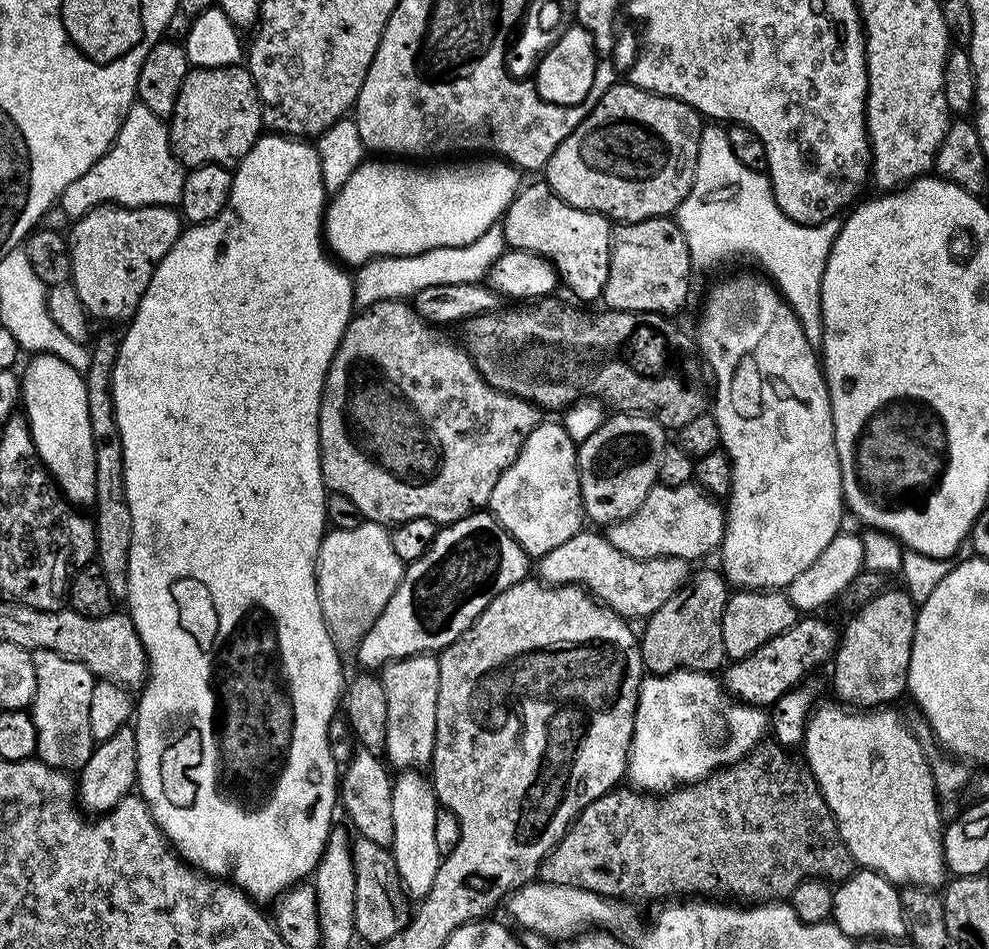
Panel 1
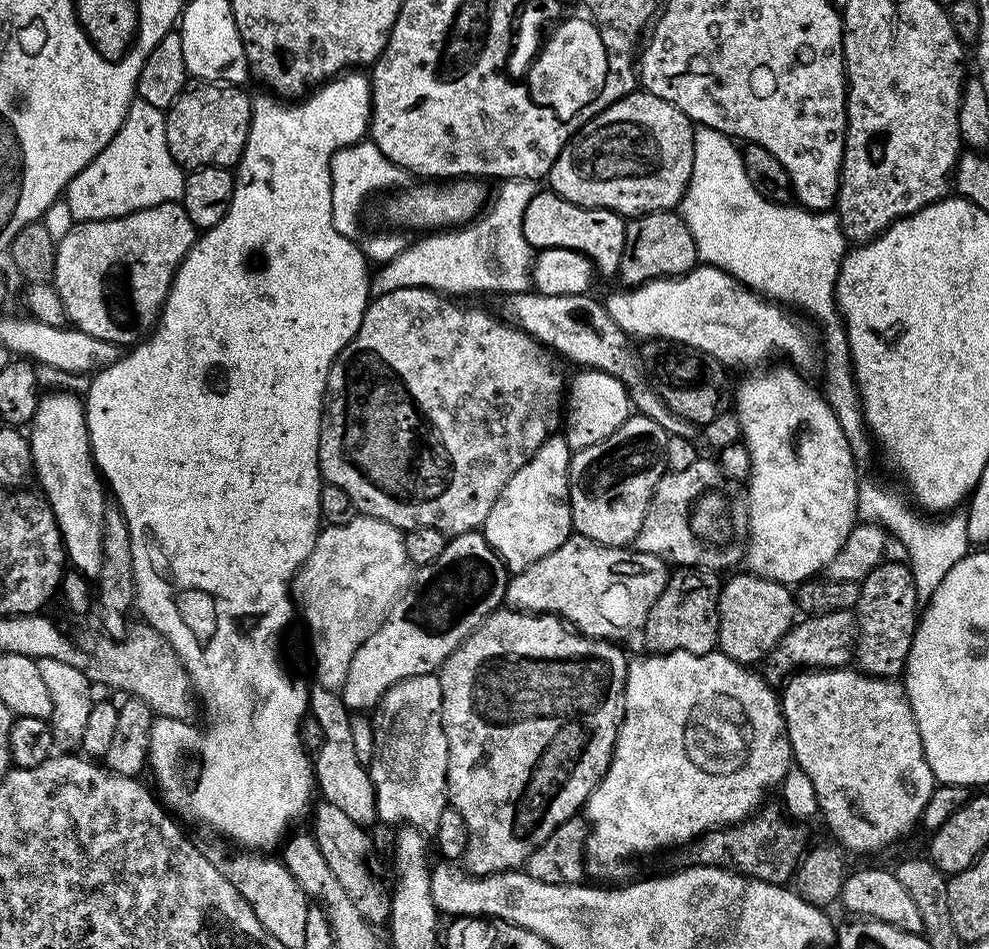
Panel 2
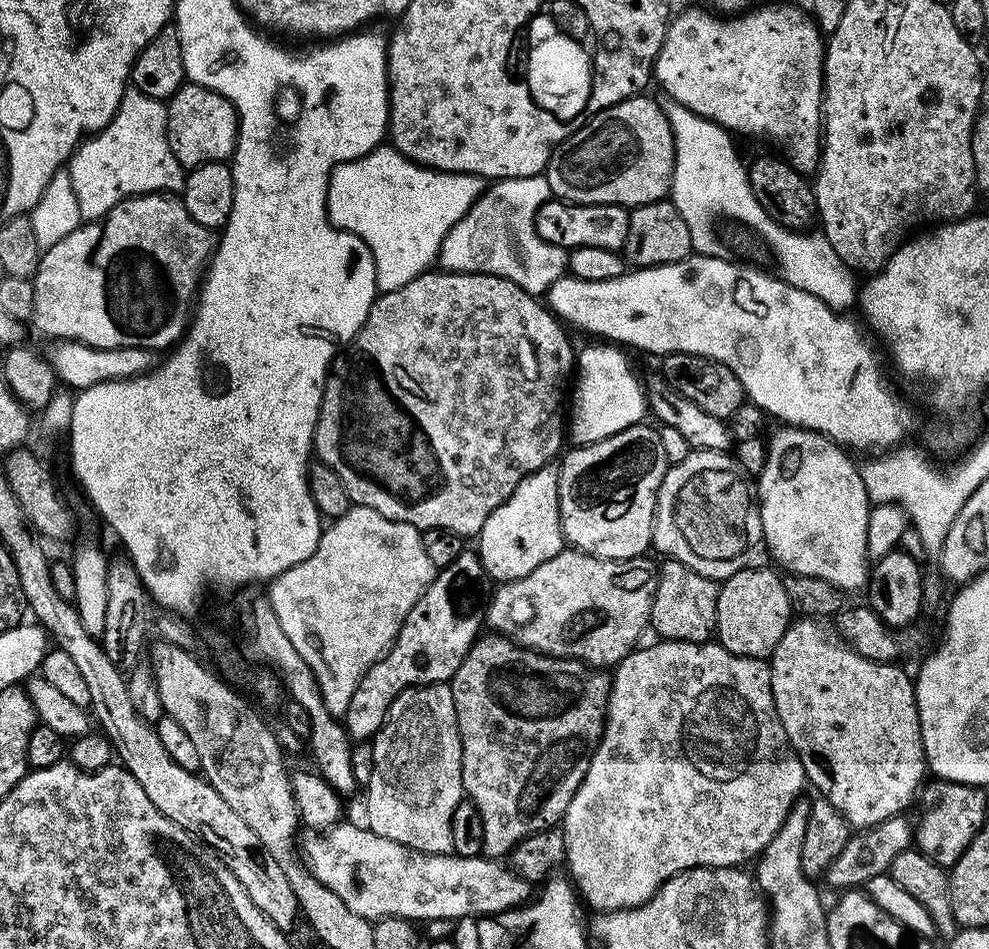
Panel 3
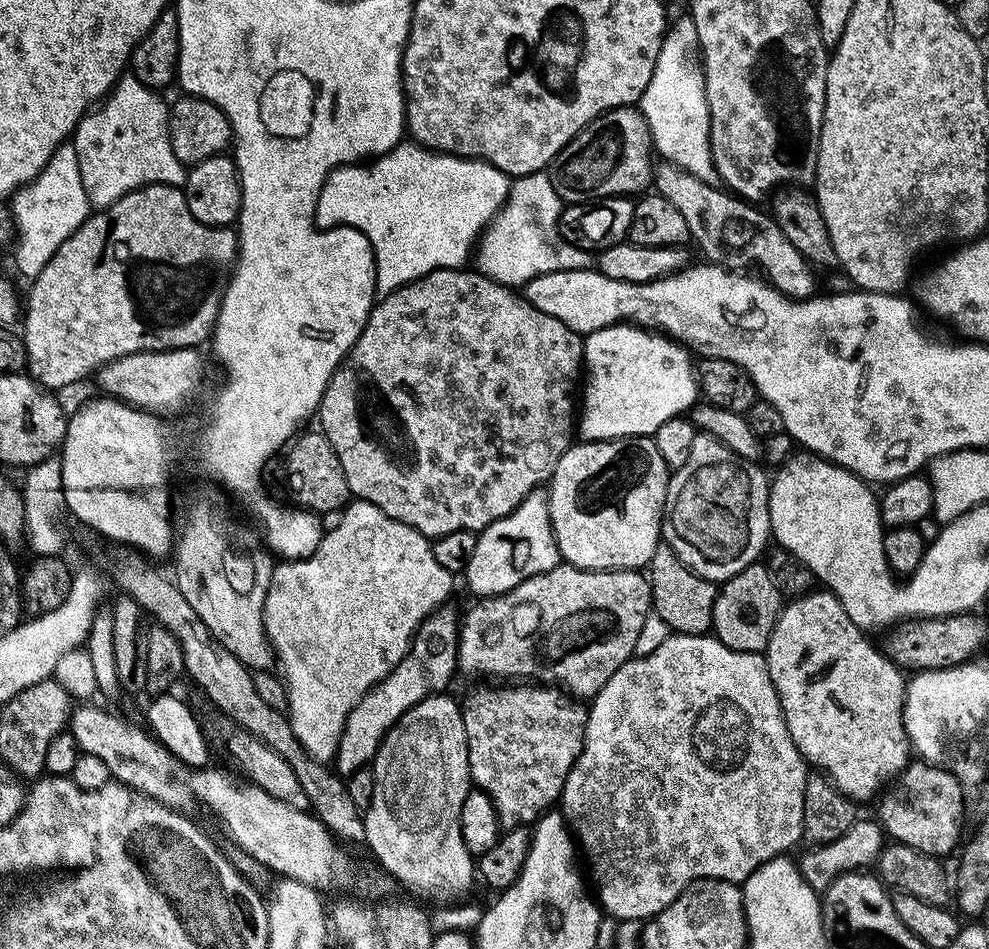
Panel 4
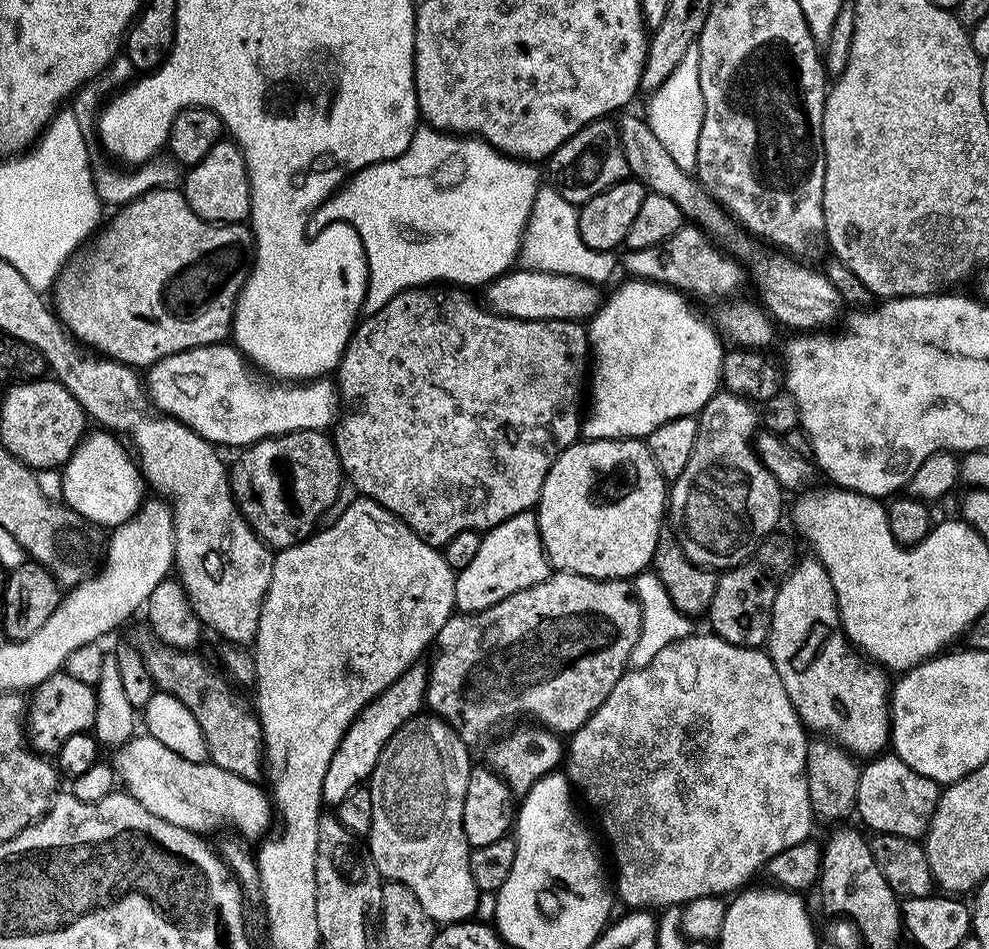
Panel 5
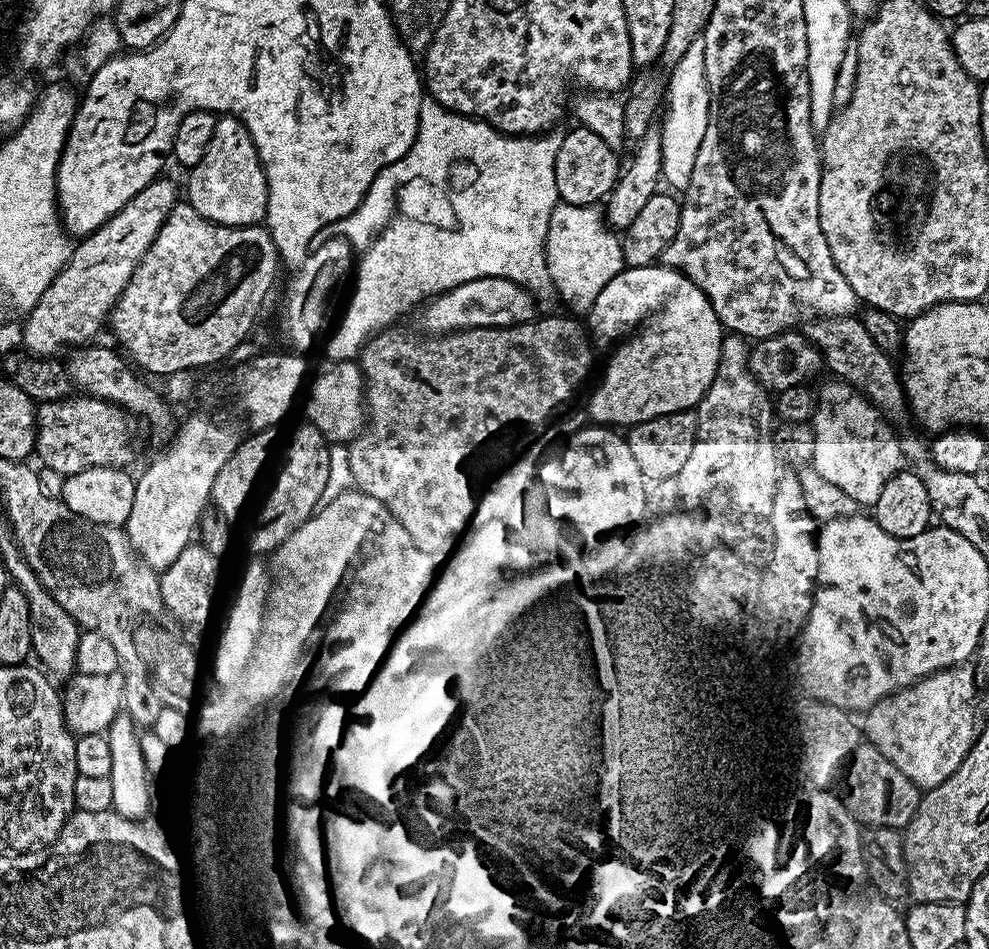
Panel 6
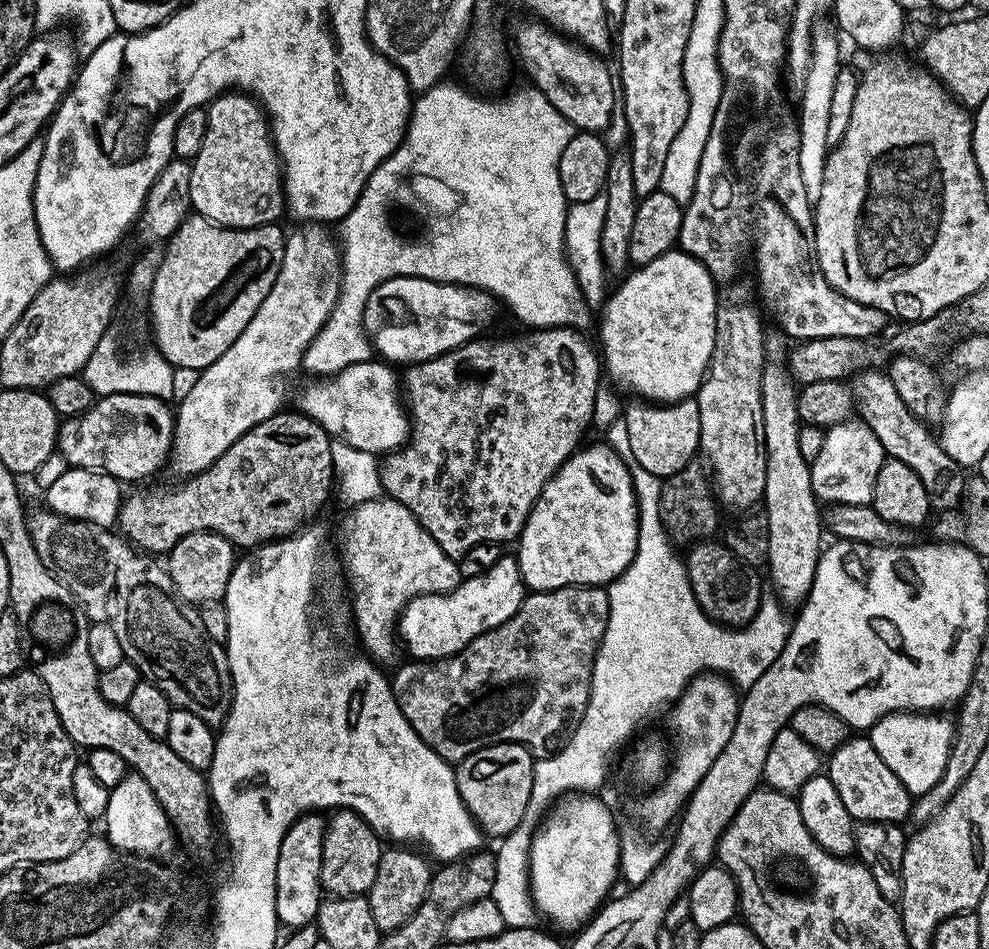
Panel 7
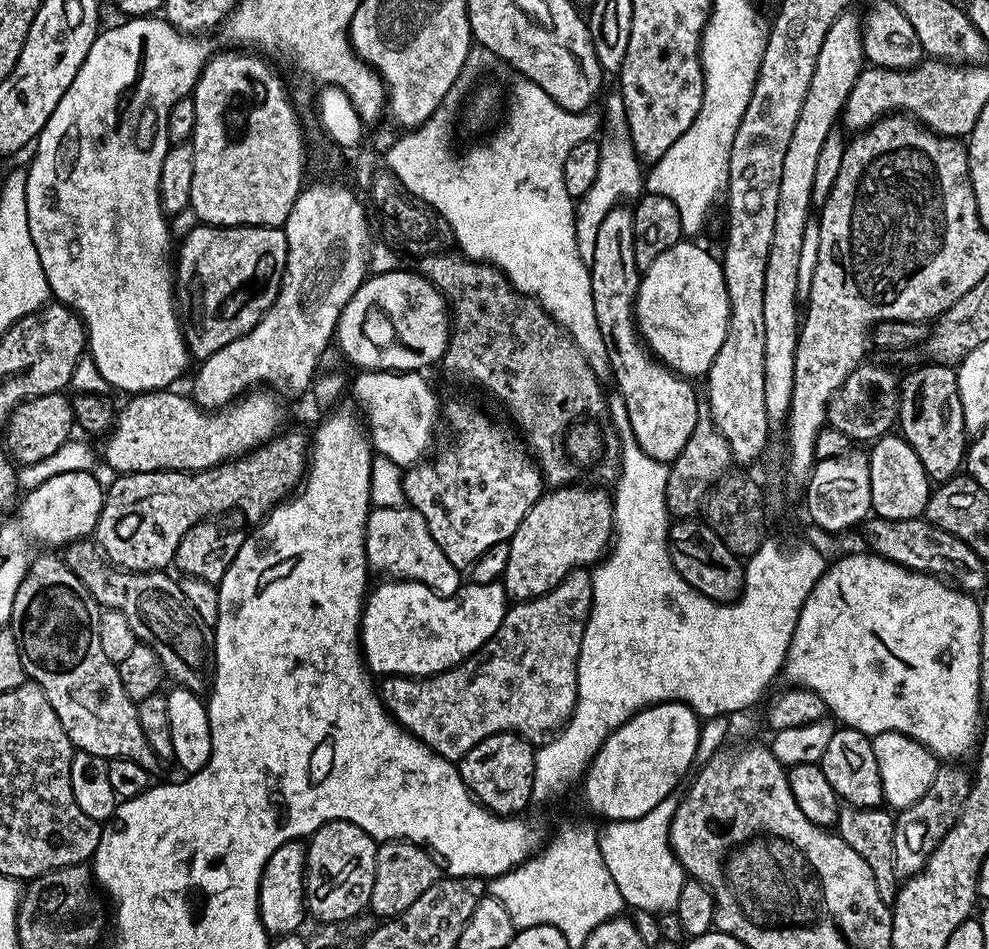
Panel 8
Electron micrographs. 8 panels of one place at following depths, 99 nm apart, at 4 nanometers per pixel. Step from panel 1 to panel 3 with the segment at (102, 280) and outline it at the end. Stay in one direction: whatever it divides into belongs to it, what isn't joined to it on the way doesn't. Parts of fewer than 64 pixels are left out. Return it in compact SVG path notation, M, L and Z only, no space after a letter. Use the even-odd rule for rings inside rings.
M147 192L144 196L130 196L128 199L118 202L114 210L110 210L100 220L90 220L81 223L80 227L74 229L62 242L54 242L54 246L43 249L40 264L37 266L36 274L31 278L34 286L34 310L30 321L44 336L53 336L53 341L77 340L82 344L89 344L95 348L121 348L122 346L134 346L135 348L171 349L179 344L184 332L188 329L194 311L198 289L204 279L204 273L208 267L208 261L216 250L218 243L213 229L202 226L190 218L183 199L179 195L166 192Z

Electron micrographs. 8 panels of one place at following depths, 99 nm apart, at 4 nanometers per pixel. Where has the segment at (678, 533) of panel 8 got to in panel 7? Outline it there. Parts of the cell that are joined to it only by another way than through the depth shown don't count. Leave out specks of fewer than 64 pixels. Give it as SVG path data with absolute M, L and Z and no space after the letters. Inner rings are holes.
M696 542L687 549L686 565L693 593L709 619L720 625L747 626L762 601L760 580L751 567L745 566L723 543Z

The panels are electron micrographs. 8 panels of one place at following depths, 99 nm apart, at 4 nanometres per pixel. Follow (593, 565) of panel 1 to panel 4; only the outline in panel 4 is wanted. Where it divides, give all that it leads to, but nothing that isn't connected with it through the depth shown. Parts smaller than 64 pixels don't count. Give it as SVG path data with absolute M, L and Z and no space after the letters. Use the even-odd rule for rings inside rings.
M563 562L556 565L554 570L550 570L549 572L543 572L542 574L538 574L537 576L532 576L526 582L522 582L518 587L514 589L513 592L503 592L501 596L494 596L491 598L481 599L479 602L476 602L476 605L473 606L472 609L469 610L468 613L463 613L462 619L460 620L460 639L456 645L456 658L458 661L458 668L461 673L463 672L485 672L488 676L497 676L497 681L500 682L516 682L516 681L524 681L524 682L539 682L544 686L555 686L561 690L563 690L567 695L573 698L591 698L602 690L602 686L606 686L606 682L610 682L610 678L615 672L617 672L621 666L626 663L626 661L631 660L634 653L637 651L636 643L640 640L640 635L644 632L644 623L647 622L648 616L650 620L650 613L652 612L652 587L650 586L650 582L648 581L647 575L643 571L634 569L634 568L616 568L613 572L595 572L594 570L590 570L589 568L575 568L573 564L565 564Z

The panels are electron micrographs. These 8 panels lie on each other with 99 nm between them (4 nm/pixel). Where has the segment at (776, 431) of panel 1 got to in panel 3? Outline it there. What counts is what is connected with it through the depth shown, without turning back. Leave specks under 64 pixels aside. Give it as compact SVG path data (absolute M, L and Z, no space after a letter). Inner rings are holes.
M780 426L777 429L773 436L767 437L766 466L758 477L763 547L768 548L769 554L777 560L775 563L785 573L825 579L848 594L855 588L863 589L870 575L867 534L870 501L857 461L852 461L848 457L851 455L829 436L811 432L809 428Z

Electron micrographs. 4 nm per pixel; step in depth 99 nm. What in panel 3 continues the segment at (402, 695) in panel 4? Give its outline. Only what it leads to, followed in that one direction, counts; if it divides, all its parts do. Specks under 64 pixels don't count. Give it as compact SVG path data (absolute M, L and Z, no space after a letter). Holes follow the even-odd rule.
M475 551L458 554L450 566L437 571L414 610L406 614L395 642L370 670L366 670L362 682L358 682L358 690L354 690L354 698L350 698L342 723L353 741L371 741L384 725L390 702L394 702L402 690L451 681L458 666L462 666L462 658L466 658L485 627L488 601L493 591L493 581Z

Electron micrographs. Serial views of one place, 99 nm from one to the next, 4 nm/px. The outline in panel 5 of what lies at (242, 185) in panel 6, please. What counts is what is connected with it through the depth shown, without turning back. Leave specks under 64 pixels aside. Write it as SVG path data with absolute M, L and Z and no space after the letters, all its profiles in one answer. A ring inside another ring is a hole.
M222 138L214 146L214 150L210 150L210 154L206 154L206 158L202 158L202 162L191 165L187 172L188 177L185 178L184 184L182 180L182 191L186 202L194 210L194 214L198 214L203 220L211 220L213 224L238 224L249 219L252 211L251 180L248 177L244 152L235 142Z

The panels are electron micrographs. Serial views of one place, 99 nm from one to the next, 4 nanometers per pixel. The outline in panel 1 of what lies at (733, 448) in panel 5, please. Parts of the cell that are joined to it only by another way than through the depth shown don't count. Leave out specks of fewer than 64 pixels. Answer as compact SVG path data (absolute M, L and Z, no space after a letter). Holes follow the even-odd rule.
M657 482L630 518L607 525L606 535L610 546L622 550L622 554L630 554L630 558L677 556L695 562L699 556L719 549L720 539L724 537L725 515L721 501L703 492L695 482L673 488Z

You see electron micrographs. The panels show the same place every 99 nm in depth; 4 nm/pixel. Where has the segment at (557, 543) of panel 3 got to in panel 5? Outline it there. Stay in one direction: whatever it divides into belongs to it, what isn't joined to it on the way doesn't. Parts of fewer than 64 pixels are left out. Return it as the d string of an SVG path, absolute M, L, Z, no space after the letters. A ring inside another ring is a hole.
M535 511L519 512L483 533L478 555L456 577L456 608L461 613L481 612L506 598L542 582L550 574L548 555L540 537Z

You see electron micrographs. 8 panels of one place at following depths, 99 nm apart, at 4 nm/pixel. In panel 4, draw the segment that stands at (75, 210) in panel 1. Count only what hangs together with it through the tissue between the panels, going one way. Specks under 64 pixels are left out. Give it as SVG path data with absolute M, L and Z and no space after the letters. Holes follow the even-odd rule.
M131 74L121 75L99 106L76 123L70 143L78 154L82 186L93 209L109 208L118 198L148 184L183 185L186 166L170 146L167 103L160 104L155 91Z

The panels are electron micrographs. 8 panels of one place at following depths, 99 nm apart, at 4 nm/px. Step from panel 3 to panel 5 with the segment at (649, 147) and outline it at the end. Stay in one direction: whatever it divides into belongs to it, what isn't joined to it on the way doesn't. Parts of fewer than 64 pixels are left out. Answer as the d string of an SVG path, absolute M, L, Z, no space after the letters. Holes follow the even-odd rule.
M608 118L593 120L550 157L552 176L557 184L555 187L564 199L574 205L583 205L629 175L628 159L624 156L624 145L620 143L620 133L617 125L610 121Z

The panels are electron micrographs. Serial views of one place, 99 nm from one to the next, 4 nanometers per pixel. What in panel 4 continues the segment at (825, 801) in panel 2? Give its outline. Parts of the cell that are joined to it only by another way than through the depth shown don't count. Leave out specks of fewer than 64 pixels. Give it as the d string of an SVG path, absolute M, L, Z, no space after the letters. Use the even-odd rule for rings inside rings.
M809 590L789 599L781 607L766 649L770 678L780 699L786 730L790 730L790 738L794 738L794 746L798 746L805 761L813 769L826 774L849 800L875 801L882 789L910 763L910 745L904 729L906 676L877 645L875 648L864 637L867 636L865 629L852 621L833 592L816 591Z

